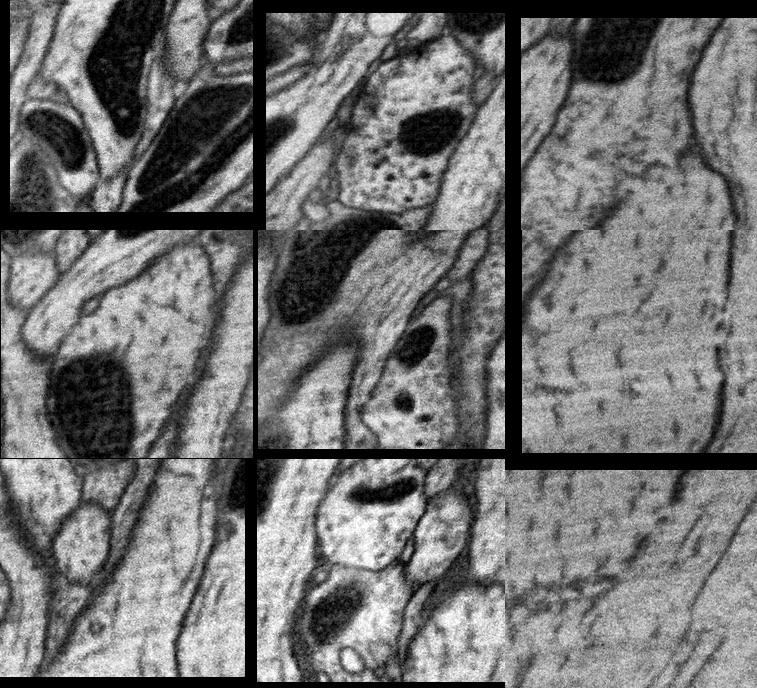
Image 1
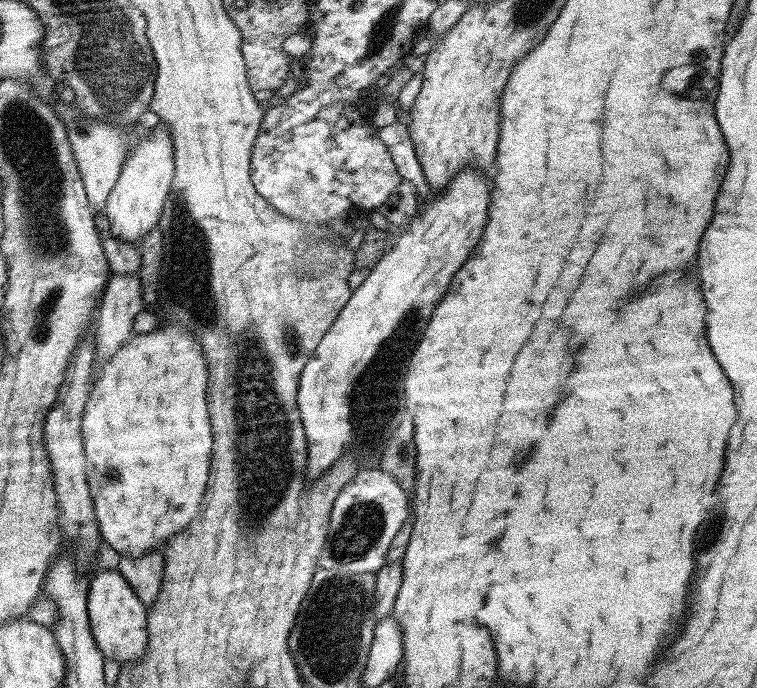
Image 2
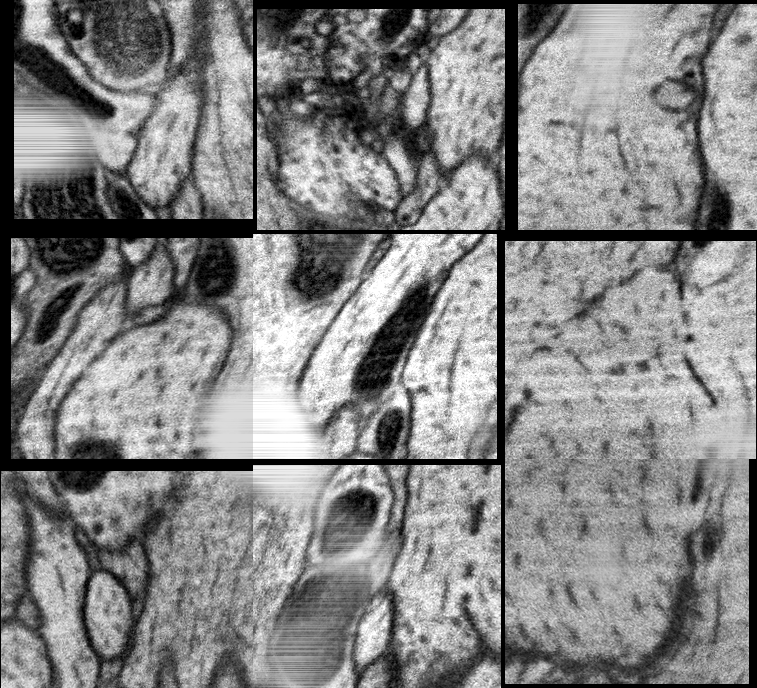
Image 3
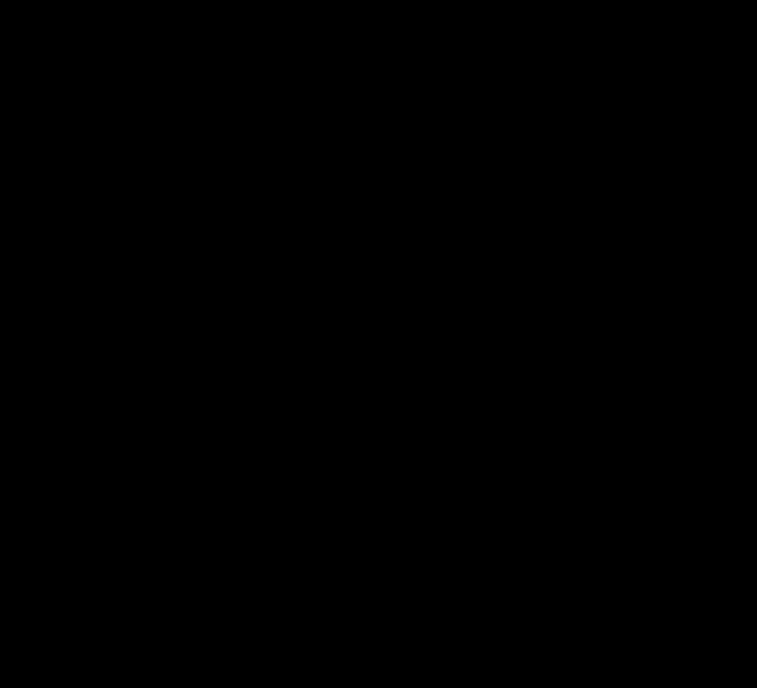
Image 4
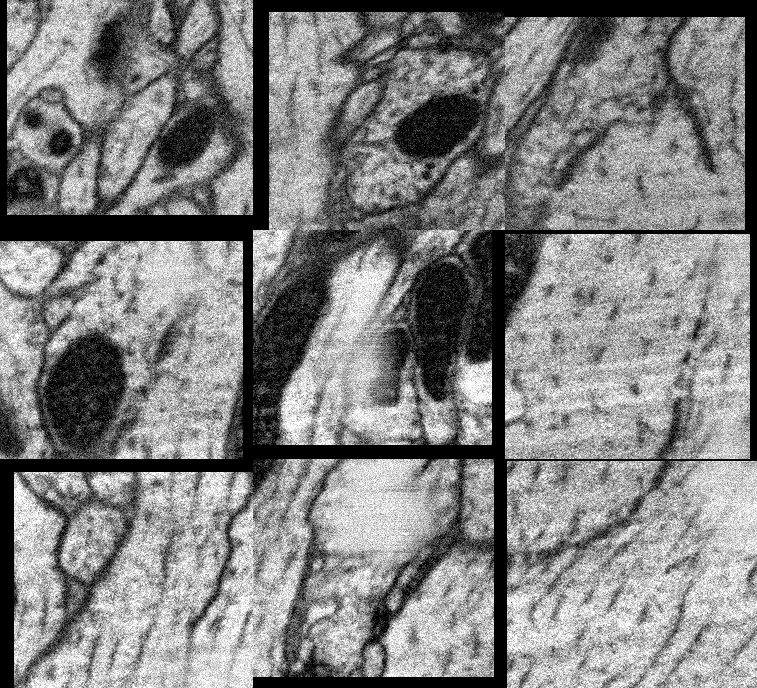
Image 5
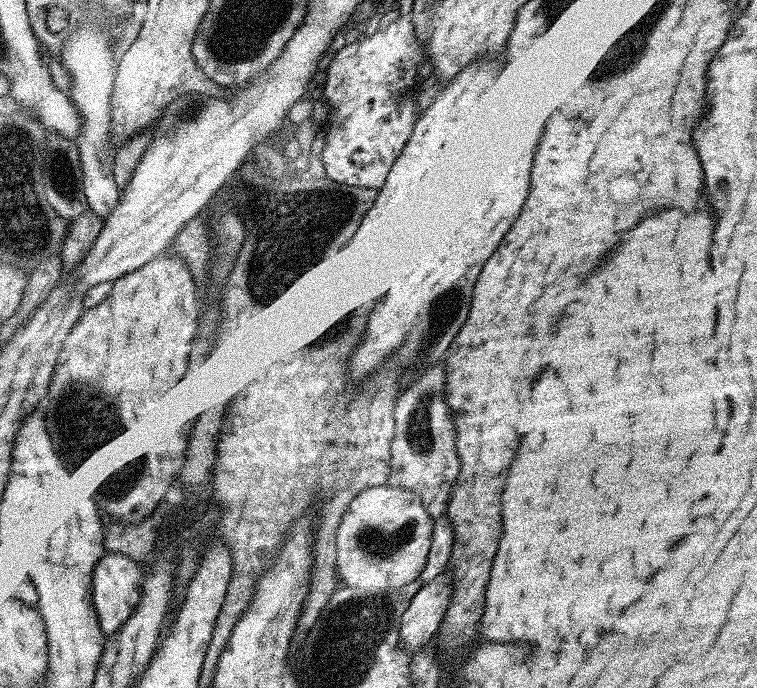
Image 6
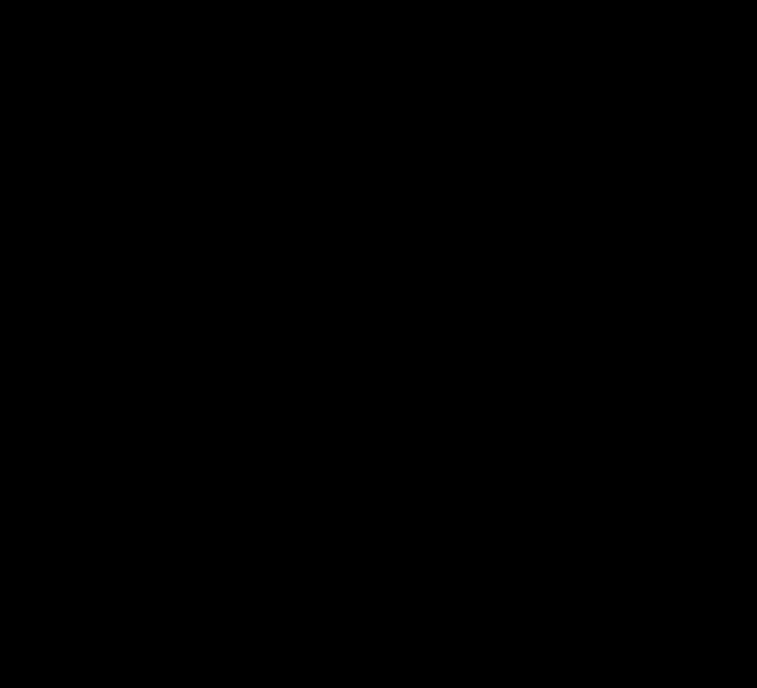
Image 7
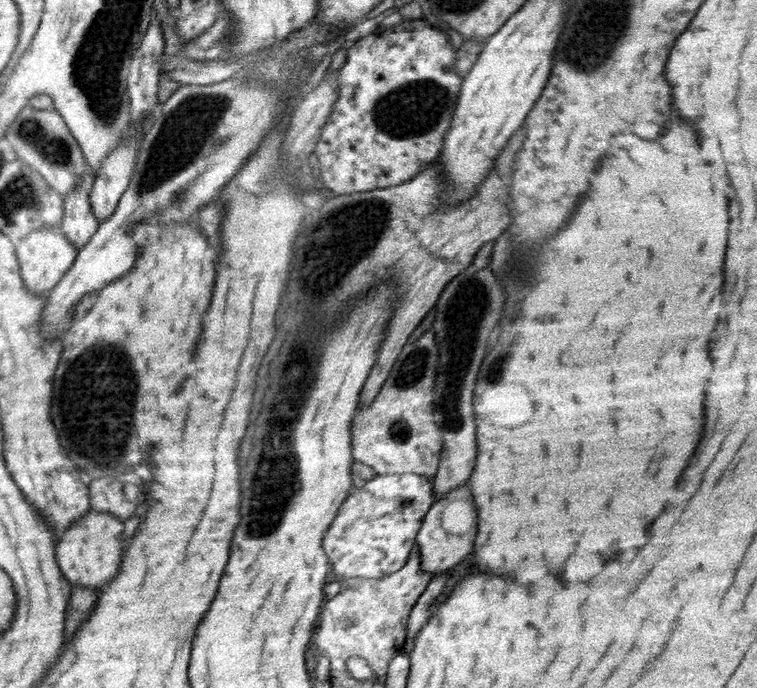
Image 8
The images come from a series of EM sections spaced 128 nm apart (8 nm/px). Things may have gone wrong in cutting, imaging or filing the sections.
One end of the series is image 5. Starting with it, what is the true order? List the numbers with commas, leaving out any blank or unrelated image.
5, 8, 1, 6, 3, 2

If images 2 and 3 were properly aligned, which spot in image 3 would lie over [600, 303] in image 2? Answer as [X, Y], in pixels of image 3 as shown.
[588, 313]

